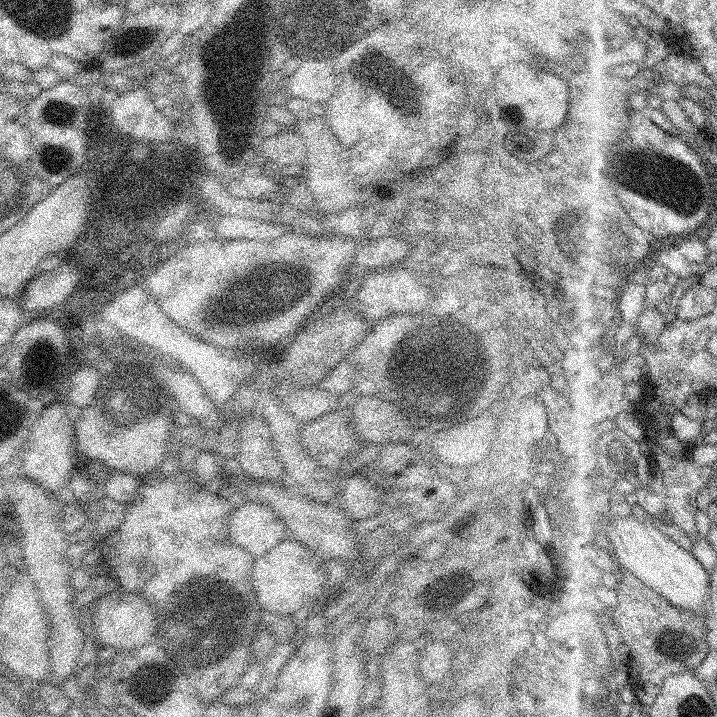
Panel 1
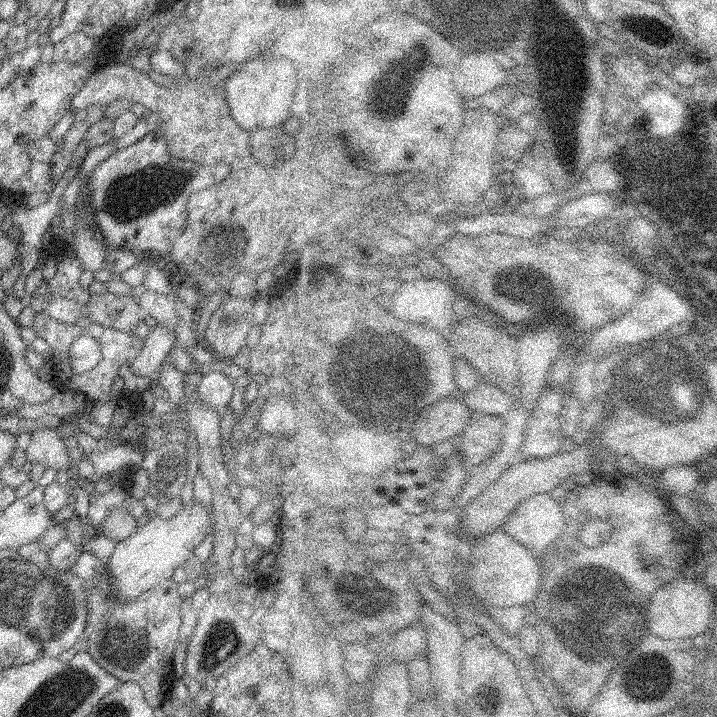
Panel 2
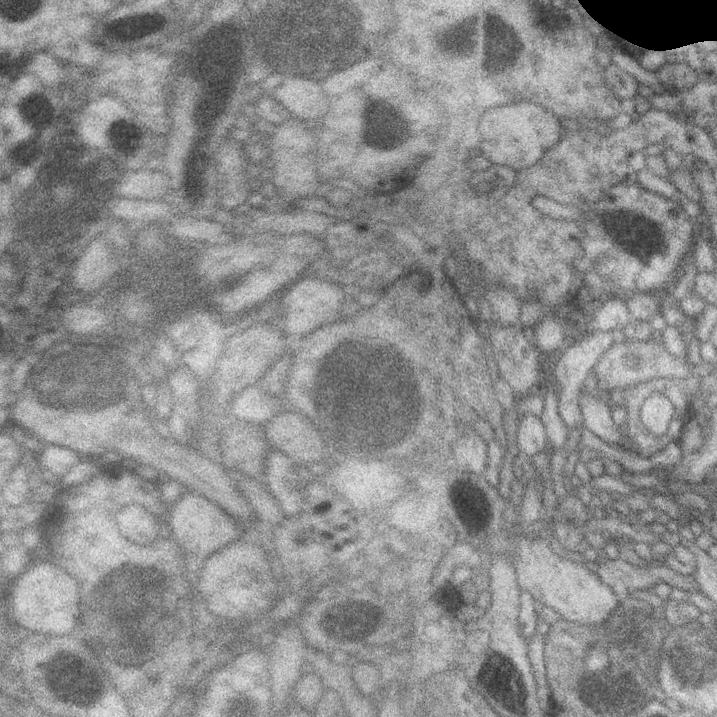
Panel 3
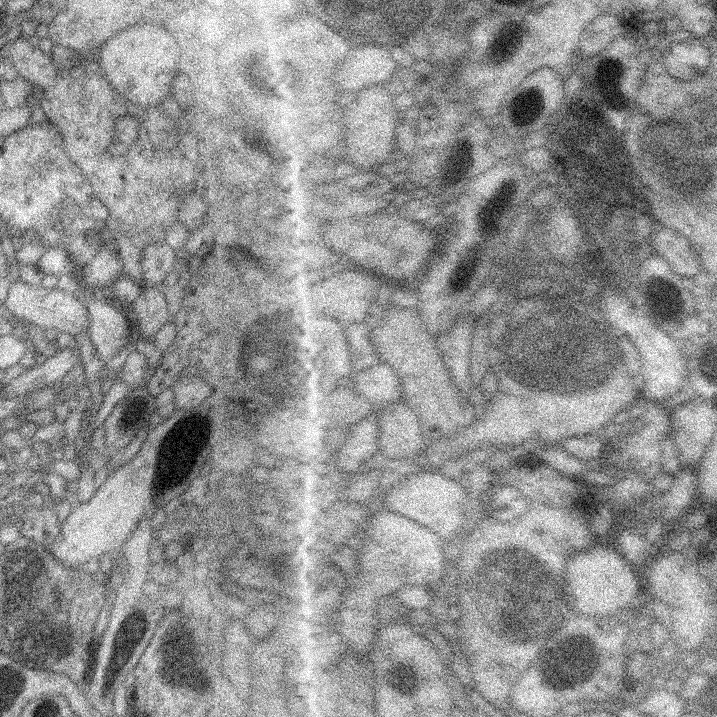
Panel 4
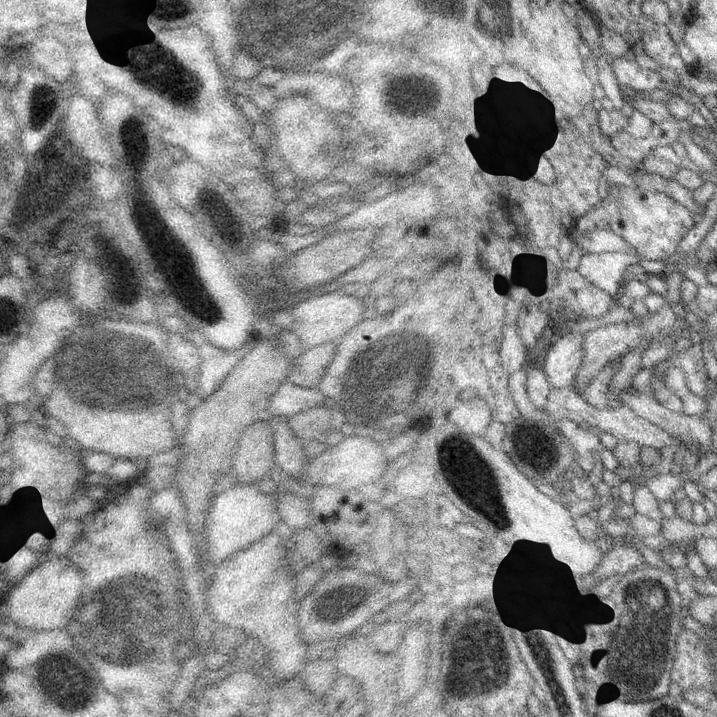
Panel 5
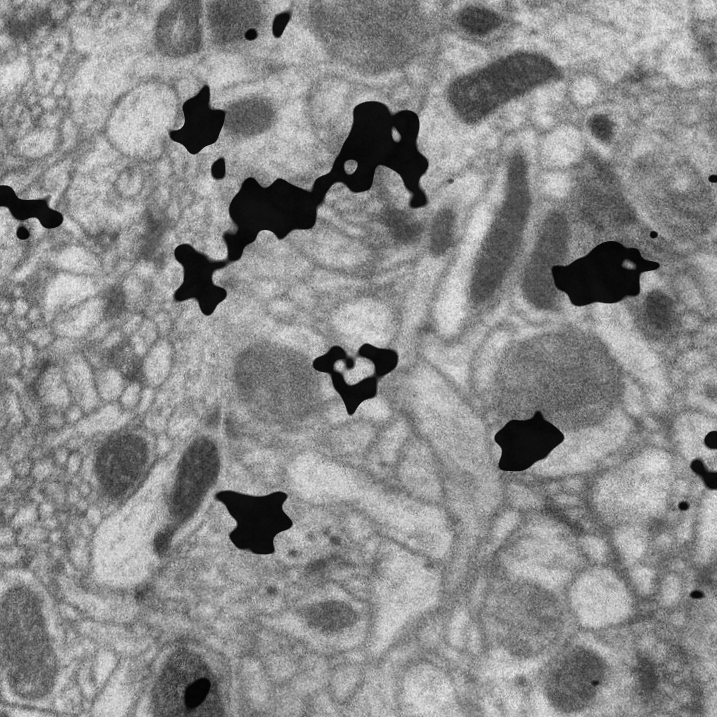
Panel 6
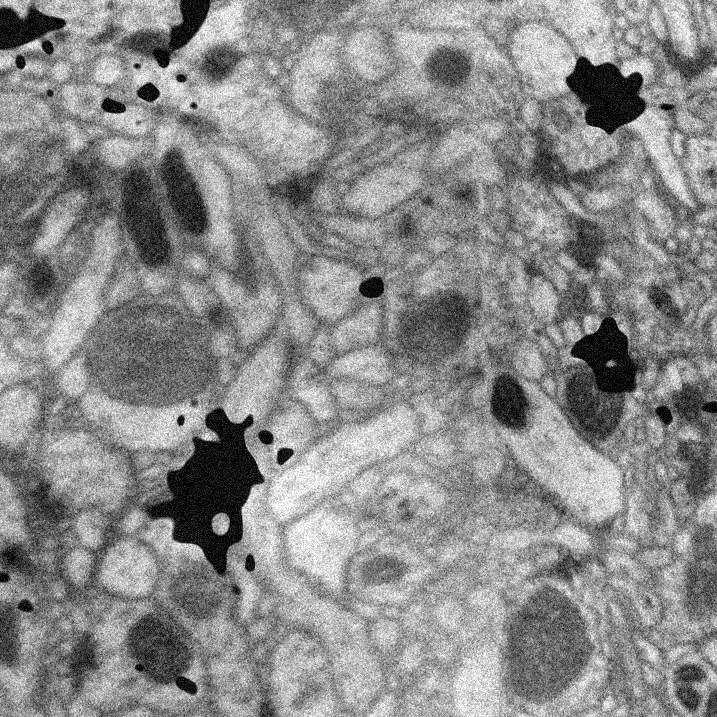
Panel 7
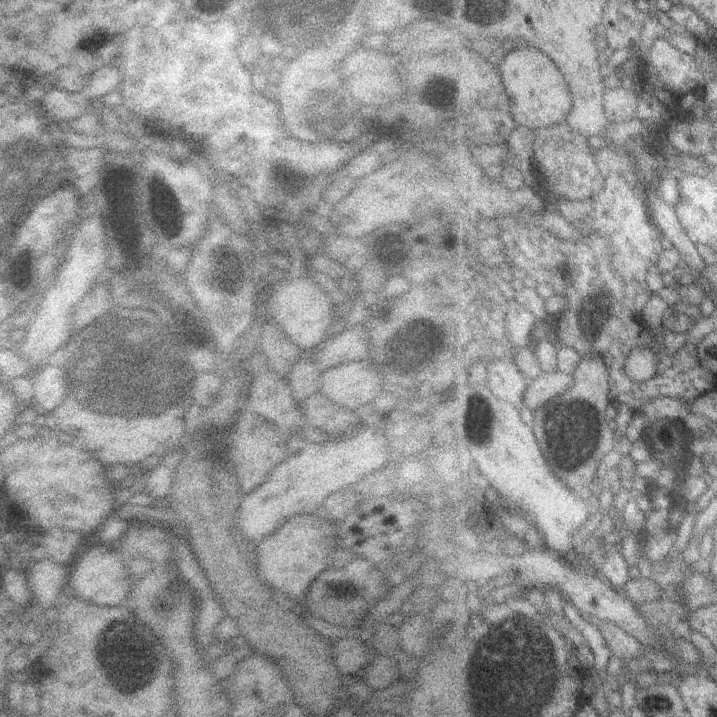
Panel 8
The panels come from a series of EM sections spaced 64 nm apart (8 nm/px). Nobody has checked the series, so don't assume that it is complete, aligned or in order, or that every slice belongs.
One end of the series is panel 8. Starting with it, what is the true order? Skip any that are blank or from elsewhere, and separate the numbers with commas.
8, 7, 6, 5, 4, 3, 2, 1

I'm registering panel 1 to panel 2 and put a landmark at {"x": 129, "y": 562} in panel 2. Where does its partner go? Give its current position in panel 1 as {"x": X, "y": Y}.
{"x": 666, "y": 555}

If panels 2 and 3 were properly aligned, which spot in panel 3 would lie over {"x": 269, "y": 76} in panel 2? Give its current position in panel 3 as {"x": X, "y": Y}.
{"x": 507, "y": 120}

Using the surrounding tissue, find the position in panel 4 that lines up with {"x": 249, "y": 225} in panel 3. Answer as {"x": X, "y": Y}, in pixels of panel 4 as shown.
{"x": 409, "y": 202}

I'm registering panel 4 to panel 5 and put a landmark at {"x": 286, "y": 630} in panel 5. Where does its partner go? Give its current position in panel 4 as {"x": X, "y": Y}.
{"x": 359, "y": 594}

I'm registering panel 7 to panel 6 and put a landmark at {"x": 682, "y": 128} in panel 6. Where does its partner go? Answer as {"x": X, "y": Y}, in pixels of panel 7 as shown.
{"x": 3, "y": 112}

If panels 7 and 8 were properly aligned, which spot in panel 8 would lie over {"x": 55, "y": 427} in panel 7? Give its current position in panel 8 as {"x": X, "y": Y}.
{"x": 27, "y": 436}

